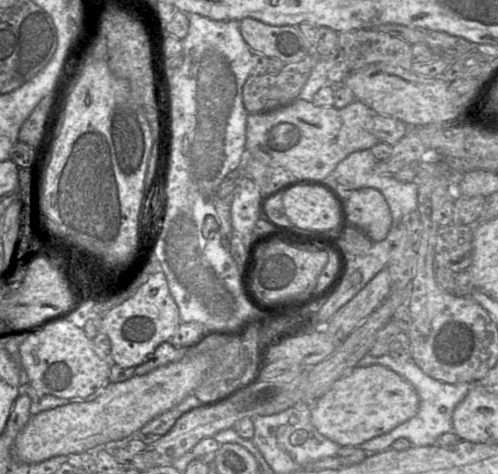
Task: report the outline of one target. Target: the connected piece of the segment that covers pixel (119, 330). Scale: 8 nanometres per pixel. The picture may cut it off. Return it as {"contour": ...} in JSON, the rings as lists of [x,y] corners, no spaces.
{"contour":[[[163,272],[151,275],[134,296],[102,318],[102,330],[111,343],[113,361],[121,367],[137,367],[149,360],[156,348],[169,341],[181,324],[179,309],[172,298]]]}

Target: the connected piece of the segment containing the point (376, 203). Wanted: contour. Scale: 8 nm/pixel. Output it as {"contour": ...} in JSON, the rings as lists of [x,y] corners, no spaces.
{"contour":[[[373,188],[349,191],[346,199],[348,225],[365,233],[373,242],[384,240],[391,227],[392,217],[382,193]]]}

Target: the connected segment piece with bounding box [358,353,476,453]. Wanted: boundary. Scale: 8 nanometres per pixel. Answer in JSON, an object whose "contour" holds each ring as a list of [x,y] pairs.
{"contour":[[[368,353],[361,358],[358,363],[358,366],[360,367],[368,367],[371,365],[388,367],[412,384],[419,396],[419,409],[414,417],[400,424],[390,432],[362,443],[359,447],[367,453],[382,452],[383,448],[392,446],[392,444],[399,438],[407,438],[411,441],[413,446],[430,446],[436,444],[437,438],[440,435],[453,431],[453,409],[457,407],[457,401],[458,397],[461,395],[461,391],[464,391],[468,386],[476,384],[453,384],[436,380],[425,374],[413,361],[398,361],[389,354],[375,357]]]}

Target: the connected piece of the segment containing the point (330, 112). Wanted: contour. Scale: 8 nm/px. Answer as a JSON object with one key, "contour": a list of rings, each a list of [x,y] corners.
{"contour":[[[298,98],[268,112],[249,114],[246,150],[265,165],[288,170],[296,179],[323,181],[348,155],[370,150],[379,143],[373,133],[374,114],[357,99],[343,108],[336,108],[315,106],[312,102]]]}

